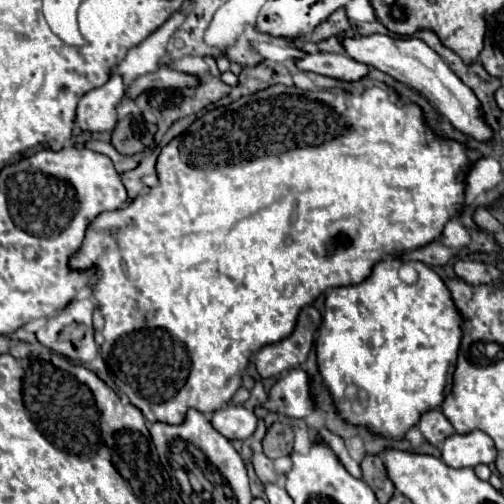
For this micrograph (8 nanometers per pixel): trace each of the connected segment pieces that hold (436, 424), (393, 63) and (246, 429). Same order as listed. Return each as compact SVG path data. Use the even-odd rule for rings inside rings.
M440 409L428 411L428 413L420 419L418 429L422 431L424 439L426 439L430 445L438 445L438 443L442 443L446 437L454 435L454 427L450 425L450 421L444 417L444 413L442 413Z
M370 35L370 37L344 37L342 41L346 53L356 59L358 63L364 63L368 67L374 67L396 81L416 89L422 93L432 107L436 107L458 131L466 133L468 137L476 141L490 141L492 129L484 119L482 103L476 99L470 87L466 87L452 69L440 59L436 51L432 51L422 39L416 37L390 37L390 35Z
M228 405L216 411L210 419L210 425L230 441L248 439L256 431L256 423L256 415L244 405Z

